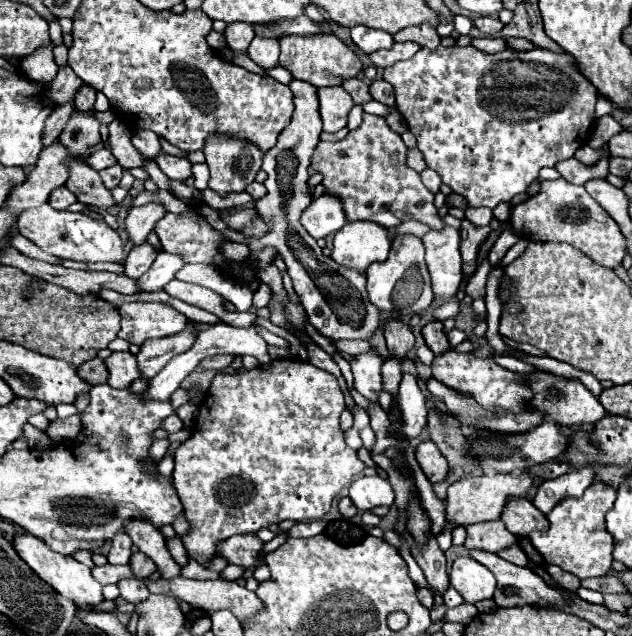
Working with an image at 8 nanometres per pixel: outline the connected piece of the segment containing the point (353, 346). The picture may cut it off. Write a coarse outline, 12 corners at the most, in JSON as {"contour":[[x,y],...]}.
{"contour":[[365,340],[331,341],[338,350],[352,355],[372,348]]}

